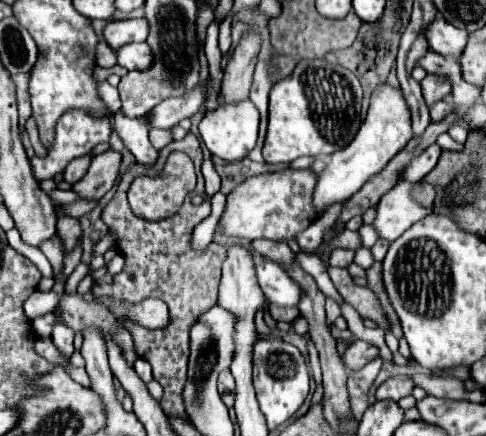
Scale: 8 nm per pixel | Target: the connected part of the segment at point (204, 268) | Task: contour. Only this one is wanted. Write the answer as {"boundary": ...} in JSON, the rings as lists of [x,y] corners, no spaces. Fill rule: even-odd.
{"boundary":[[[187,135],[181,141],[173,141],[169,147],[161,149],[159,161],[163,163],[165,157],[171,151],[183,151],[187,153],[197,171],[197,187],[189,193],[185,199],[181,211],[169,219],[163,221],[147,221],[137,215],[133,215],[129,203],[127,203],[127,189],[133,183],[137,175],[145,175],[147,169],[153,167],[141,167],[135,163],[127,173],[123,173],[117,193],[111,199],[111,203],[103,211],[103,221],[109,225],[109,233],[115,237],[117,251],[125,257],[125,267],[121,273],[113,277],[113,283],[97,283],[93,287],[93,297],[97,301],[123,301],[123,303],[141,303],[149,297],[161,299],[169,307],[169,323],[163,329],[145,329],[135,325],[131,329],[135,351],[139,357],[147,359],[153,367],[153,377],[163,385],[163,399],[161,407],[171,417],[185,417],[185,407],[181,403],[181,387],[187,379],[187,359],[189,359],[189,329],[199,319],[197,315],[209,311],[213,305],[217,305],[217,293],[219,293],[219,279],[221,279],[221,263],[225,259],[225,247],[219,243],[211,243],[207,249],[197,251],[191,247],[193,229],[211,213],[209,201],[203,201],[201,205],[193,205],[195,195],[203,195],[203,177],[201,177],[201,147],[195,135]]]}

